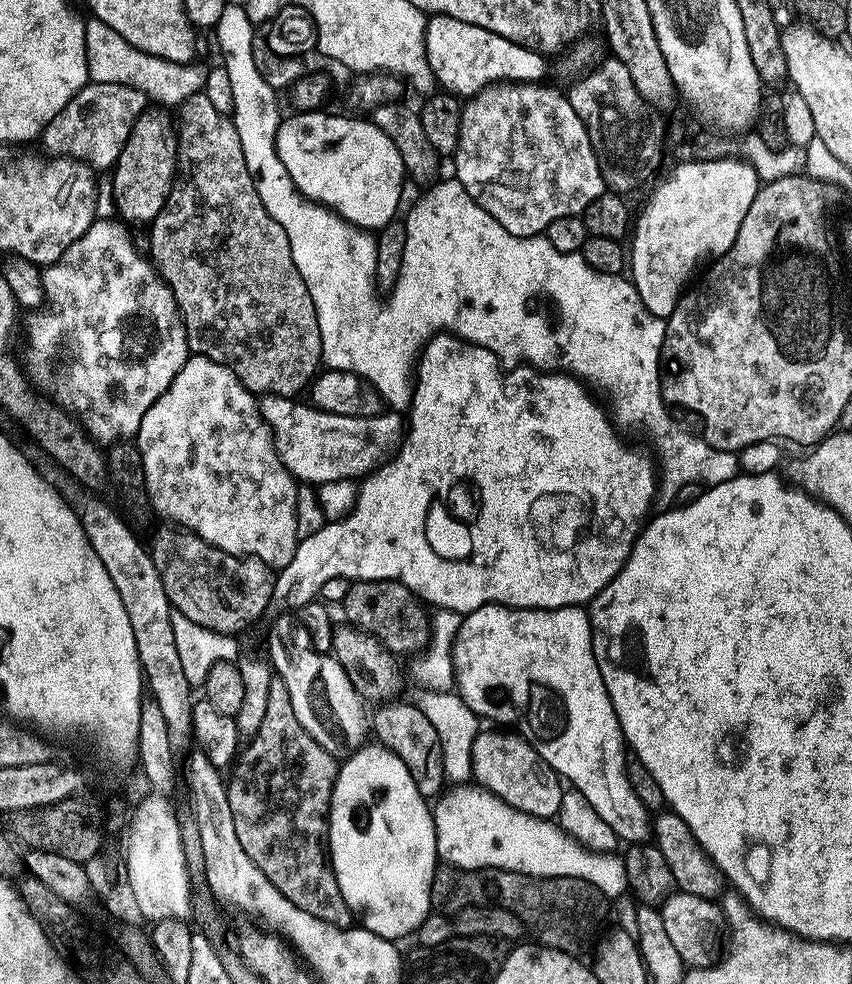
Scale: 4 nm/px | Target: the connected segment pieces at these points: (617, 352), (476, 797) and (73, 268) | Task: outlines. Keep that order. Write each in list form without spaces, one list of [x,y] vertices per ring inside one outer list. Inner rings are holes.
[[[262,74],[236,76],[233,112],[240,108],[238,138],[242,142],[246,166],[258,186],[258,198],[262,198],[262,206],[266,206],[270,218],[274,218],[274,222],[286,230],[286,238],[290,238],[290,254],[293,255],[294,266],[301,274],[302,282],[313,299],[314,310],[317,311],[318,327],[322,330],[323,363],[329,369],[352,372],[372,388],[380,384],[380,372],[404,372],[404,380],[388,380],[388,384],[384,384],[384,391],[378,396],[381,401],[389,404],[387,407],[391,411],[407,413],[412,406],[414,391],[412,373],[406,364],[404,368],[392,368],[392,364],[384,364],[384,360],[396,360],[396,356],[418,360],[424,344],[420,340],[420,320],[428,320],[428,332],[432,335],[452,333],[462,338],[471,337],[479,345],[496,348],[500,354],[514,352],[514,362],[516,352],[524,352],[528,360],[536,361],[536,364],[546,368],[572,368],[580,372],[580,375],[588,376],[587,381],[593,389],[601,388],[608,395],[607,403],[617,420],[629,425],[642,422],[648,429],[649,437],[654,438],[661,501],[674,499],[687,484],[713,488],[738,475],[737,453],[712,448],[699,435],[696,437],[688,432],[679,432],[675,422],[668,417],[669,409],[660,395],[665,321],[646,310],[631,279],[623,275],[604,276],[595,272],[578,252],[558,254],[558,250],[550,246],[543,234],[510,234],[498,221],[490,218],[490,214],[486,214],[486,210],[482,210],[482,206],[478,206],[470,194],[466,194],[464,187],[455,178],[444,178],[432,184],[431,188],[440,192],[440,216],[436,216],[434,248],[418,248],[418,262],[414,262],[414,238],[408,238],[407,252],[401,262],[398,277],[398,294],[389,295],[387,301],[391,302],[392,308],[384,306],[384,312],[380,312],[382,300],[376,297],[377,237],[371,231],[357,228],[355,224],[343,220],[331,208],[308,199],[296,189],[296,183],[276,153],[276,96],[277,93],[264,81]],[[248,124],[264,124],[264,128],[248,128]],[[408,288],[416,288],[416,292],[424,288],[424,292],[428,292],[428,300],[420,300],[420,296],[408,296]],[[408,316],[416,316],[416,324],[412,324],[412,328],[408,328]],[[380,328],[392,328],[392,332],[396,332],[392,340],[400,340],[400,344],[384,344],[384,332],[380,332]]]
[[[479,786],[449,787],[435,801],[434,819],[436,822],[436,855],[444,864],[453,864],[455,868],[505,868],[507,872],[520,872],[524,876],[537,878],[585,880],[598,886],[598,890],[602,890],[602,894],[609,898],[625,895],[628,892],[626,866],[619,855],[610,852],[591,852],[590,849],[579,844],[573,836],[567,836],[559,823],[531,816],[522,810],[514,810],[485,788]]]
[[[103,218],[93,220],[92,225],[86,230],[86,234],[82,234],[82,238],[78,238],[78,242],[70,245],[57,261],[43,269],[43,303],[45,305],[48,304],[48,309],[45,312],[37,311],[32,314],[37,314],[37,316],[29,318],[26,340],[36,340],[36,345],[27,346],[23,349],[25,372],[23,372],[23,375],[30,381],[31,387],[47,394],[62,409],[71,410],[76,414],[79,414],[78,412],[88,412],[89,420],[88,422],[86,421],[87,435],[93,441],[99,442],[101,445],[103,445],[102,443],[108,444],[107,446],[115,445],[125,438],[135,437],[146,410],[150,410],[152,403],[170,386],[170,382],[178,374],[178,370],[182,370],[182,366],[188,361],[190,355],[188,340],[184,336],[184,320],[180,316],[180,309],[176,306],[176,299],[170,290],[170,286],[160,276],[152,260],[145,253],[143,256],[136,249],[135,242],[128,237],[127,230],[123,228],[125,225],[119,219],[116,220],[103,220]]]

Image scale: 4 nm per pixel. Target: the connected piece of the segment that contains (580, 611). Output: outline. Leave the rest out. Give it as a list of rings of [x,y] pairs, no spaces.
[[[487,604],[478,610],[467,613],[461,619],[460,628],[456,631],[456,641],[452,643],[452,670],[454,673],[454,688],[466,706],[470,706],[472,713],[485,721],[497,720],[497,725],[511,726],[519,735],[528,741],[534,750],[544,759],[553,770],[558,773],[571,787],[576,788],[582,794],[598,815],[610,825],[610,830],[625,845],[646,844],[654,836],[654,820],[628,781],[628,770],[626,767],[626,741],[620,732],[620,723],[614,714],[614,706],[608,697],[606,686],[602,682],[602,674],[598,670],[598,662],[594,658],[592,649],[592,621],[589,613],[583,607],[573,606],[570,608],[510,608],[506,604]]]

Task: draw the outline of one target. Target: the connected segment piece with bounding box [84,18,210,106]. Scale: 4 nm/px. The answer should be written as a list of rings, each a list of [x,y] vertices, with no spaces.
[[[92,18],[85,23],[84,41],[88,76],[93,83],[127,85],[162,106],[178,106],[205,89],[210,71],[208,66],[197,62],[172,63],[156,55],[148,55],[126,42],[101,20]]]

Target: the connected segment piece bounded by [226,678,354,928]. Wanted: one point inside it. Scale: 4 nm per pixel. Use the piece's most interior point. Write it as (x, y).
(281, 791)

